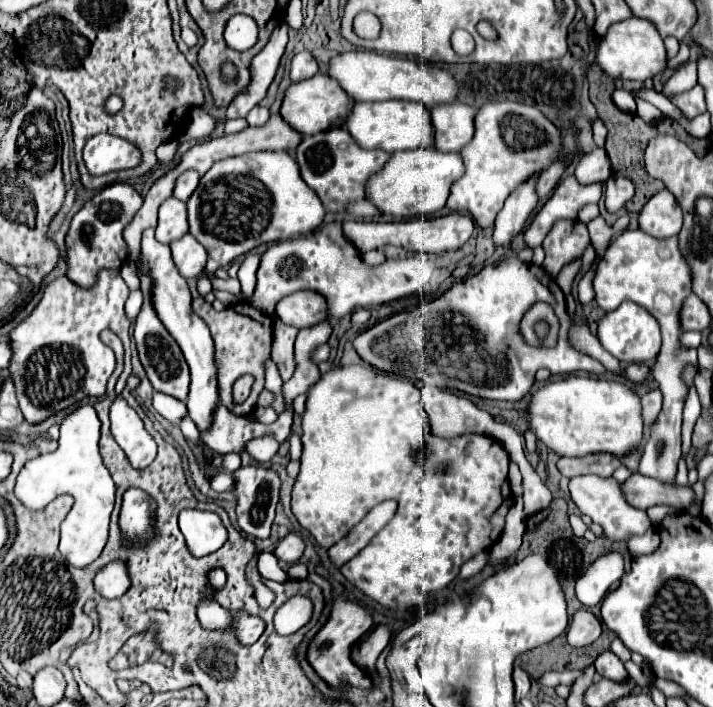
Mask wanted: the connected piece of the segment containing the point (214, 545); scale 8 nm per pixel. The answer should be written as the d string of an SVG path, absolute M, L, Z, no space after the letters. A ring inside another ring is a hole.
M182 510L178 516L180 530L192 556L208 556L226 542L226 528L214 512Z

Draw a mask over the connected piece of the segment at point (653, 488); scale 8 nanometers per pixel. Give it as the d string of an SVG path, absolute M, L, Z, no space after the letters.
M634 472L622 484L626 500L640 510L646 510L654 504L670 504L670 508L678 512L686 512L694 502L696 494L692 486L678 486L678 484L662 484L660 480L646 478Z

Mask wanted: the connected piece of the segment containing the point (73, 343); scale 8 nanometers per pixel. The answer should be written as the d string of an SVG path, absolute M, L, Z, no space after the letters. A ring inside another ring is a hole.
M100 270L96 284L82 288L70 282L66 276L52 280L42 300L36 304L30 316L26 316L8 334L12 348L10 376L14 380L16 396L24 420L30 426L44 422L46 418L74 406L88 396L104 396L106 382L116 368L114 352L102 344L100 332L110 328L118 334L126 350L126 370L122 380L132 372L130 366L130 322L124 314L124 302L130 290L124 284L120 270Z

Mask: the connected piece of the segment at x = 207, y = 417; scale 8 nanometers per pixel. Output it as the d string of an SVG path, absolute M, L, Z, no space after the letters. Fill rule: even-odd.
M144 230L142 234L142 252L140 252L140 270L142 274L152 278L152 306L164 324L164 328L170 332L170 336L178 342L180 350L184 352L184 358L190 366L190 394L186 400L188 416L196 422L200 432L206 432L212 428L214 412L218 406L218 368L214 364L214 340L210 336L210 330L206 328L206 322L192 310L192 294L186 284L186 278L178 272L172 252L166 244L160 244L154 238L154 230Z

